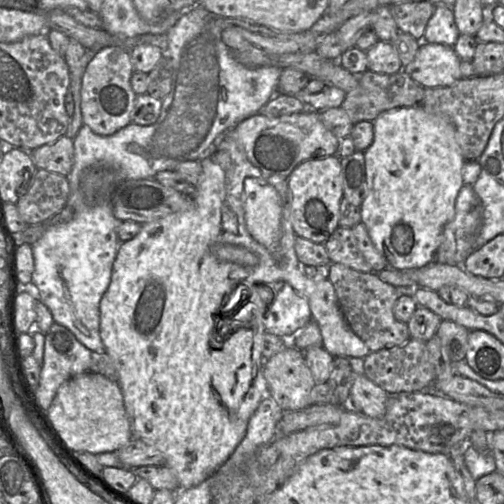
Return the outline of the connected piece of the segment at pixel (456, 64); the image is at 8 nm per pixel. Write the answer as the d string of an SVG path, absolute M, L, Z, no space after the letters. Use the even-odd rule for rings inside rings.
M424 43L411 63L402 70L424 88L451 86L463 78L461 59L453 47L439 43Z

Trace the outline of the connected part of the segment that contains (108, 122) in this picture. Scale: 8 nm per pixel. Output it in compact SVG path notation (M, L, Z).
M123 46L99 50L88 63L81 81L81 111L83 124L94 133L113 135L132 122L132 110L137 97L131 86L133 73L130 50Z

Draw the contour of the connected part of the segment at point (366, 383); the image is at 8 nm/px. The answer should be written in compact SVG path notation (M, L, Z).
M352 370L350 407L368 417L379 418L385 414L388 395L366 375L358 375Z

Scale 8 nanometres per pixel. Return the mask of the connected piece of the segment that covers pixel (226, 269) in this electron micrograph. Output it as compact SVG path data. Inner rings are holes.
M228 131L219 139L216 150L206 158L202 159L200 163L202 166L202 173L200 175L198 184L195 186L194 194L190 195L189 208L142 224L141 230L134 238L125 242L119 242L117 255L112 268L110 284L100 301L100 336L105 346L105 352L110 356L116 368L117 381L123 395L124 406L130 422L133 439L142 440L145 443L156 447L164 454L165 466L174 472L179 480L179 490L187 490L199 485L213 475L216 470L226 462L226 460L231 456L235 448L244 438L249 419L258 408L260 402L264 398L271 397L268 391L268 382L265 379L263 373L263 364L268 359L264 358L262 355L265 333L264 316L269 305L267 304L267 300L269 300L269 290L263 290L265 285L278 281L287 282L299 294L308 300L312 319L317 322L321 331L323 341L322 346L333 356L364 358L370 352L370 349L367 347L364 341L351 329L347 323L341 311L332 282L328 278L318 280L312 279L305 275L304 267L306 265L298 260L294 247L297 235L295 234L291 223L292 193L289 190L287 178L282 176L264 175L262 171L260 171L248 160L244 150L231 136L230 131ZM246 177L254 177L264 180L266 183L275 187L280 196L282 216L281 237L279 241L280 263L278 264L275 263L271 253L266 249L266 247L257 242L246 228L244 211L244 180ZM221 243L229 243L247 248L258 256L258 264L255 266L247 266L218 259L213 253L213 247ZM245 297L247 297L251 303L257 306L257 318L255 319L255 325L252 328L239 328L226 339L224 345L222 345L222 343L219 345L217 343L217 335L219 329L219 320L223 315L222 311L230 312L231 315L236 314L237 311L233 311L234 308L239 302L244 300Z

